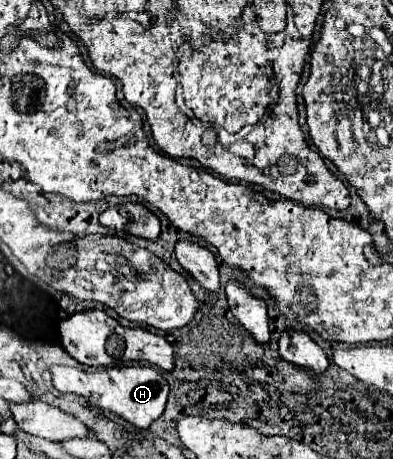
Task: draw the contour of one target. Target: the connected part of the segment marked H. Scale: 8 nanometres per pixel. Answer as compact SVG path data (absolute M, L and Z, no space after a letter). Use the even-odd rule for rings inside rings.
M52 365L50 371L52 371L54 387L60 393L82 395L88 399L90 405L110 411L114 415L120 415L122 419L130 421L138 429L148 427L154 419L158 419L162 415L168 393L170 393L170 385L168 385L164 373L160 373L154 367L146 367L146 365L106 367L106 369L98 369L98 371L82 371L82 369L68 367L68 365Z

